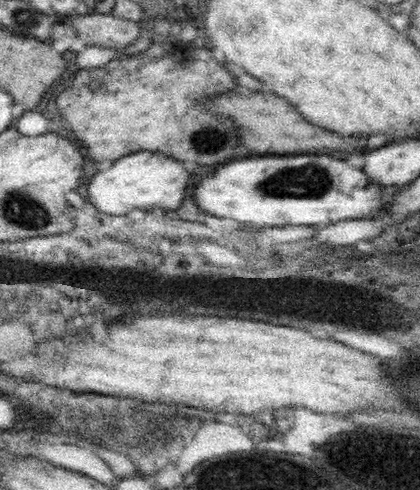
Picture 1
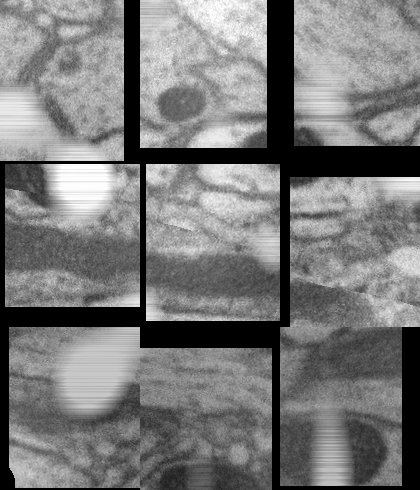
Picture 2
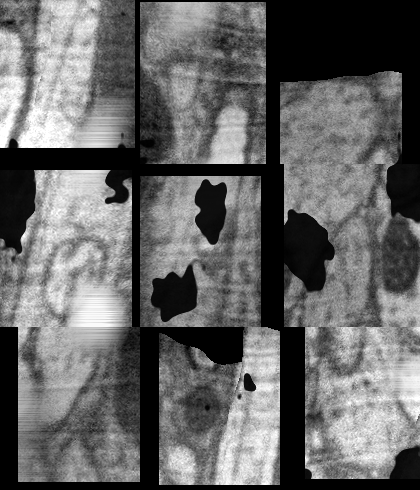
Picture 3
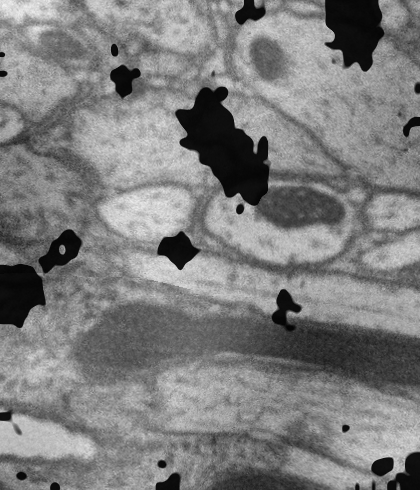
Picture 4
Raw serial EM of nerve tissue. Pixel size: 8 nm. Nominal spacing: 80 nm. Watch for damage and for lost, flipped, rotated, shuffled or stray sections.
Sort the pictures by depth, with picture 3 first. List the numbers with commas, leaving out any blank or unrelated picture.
3, 4, 1, 2

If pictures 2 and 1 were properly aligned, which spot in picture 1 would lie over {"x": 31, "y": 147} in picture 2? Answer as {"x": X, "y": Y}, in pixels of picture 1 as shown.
{"x": 58, "y": 164}

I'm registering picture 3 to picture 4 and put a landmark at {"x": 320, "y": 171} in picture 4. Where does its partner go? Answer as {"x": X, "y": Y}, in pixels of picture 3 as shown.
{"x": 366, "y": 226}

